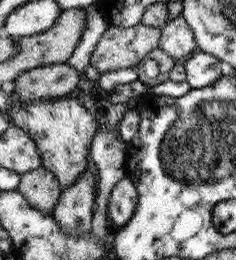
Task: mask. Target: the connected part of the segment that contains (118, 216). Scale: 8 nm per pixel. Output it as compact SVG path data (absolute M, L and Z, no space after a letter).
M126 176L113 186L108 200L108 217L113 228L125 226L135 214L137 191L133 181Z

